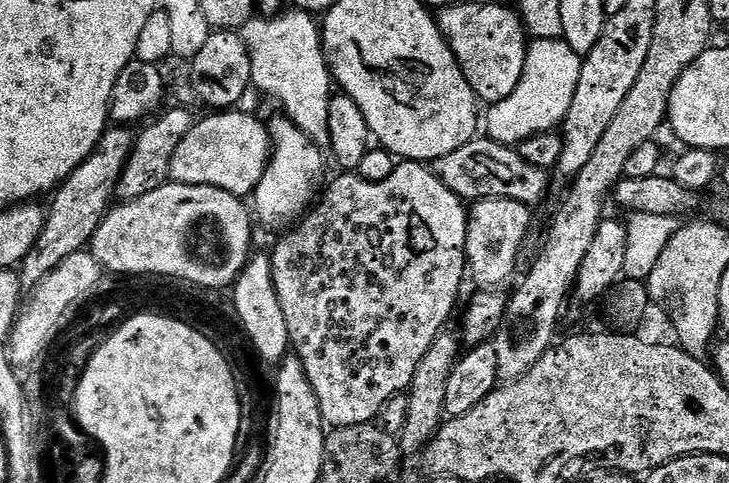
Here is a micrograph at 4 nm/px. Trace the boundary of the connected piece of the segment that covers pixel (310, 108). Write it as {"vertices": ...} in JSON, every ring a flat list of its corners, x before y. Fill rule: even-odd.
{"vertices":[[297,8,291,11,269,18,254,16,241,25,240,33,251,55,253,87,276,100,287,118,326,150,331,144,329,102,334,81,324,55,323,35,311,13]]}

